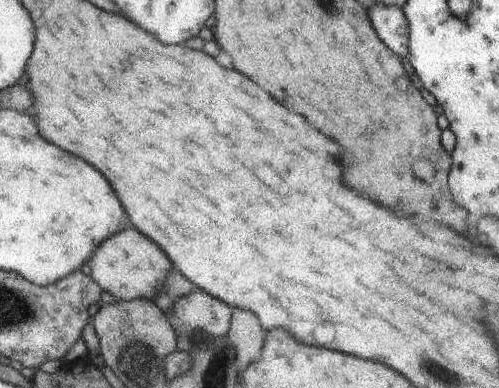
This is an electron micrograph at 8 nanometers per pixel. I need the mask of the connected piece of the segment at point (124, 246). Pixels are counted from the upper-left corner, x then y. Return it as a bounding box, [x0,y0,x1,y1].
[90,226,174,301]

